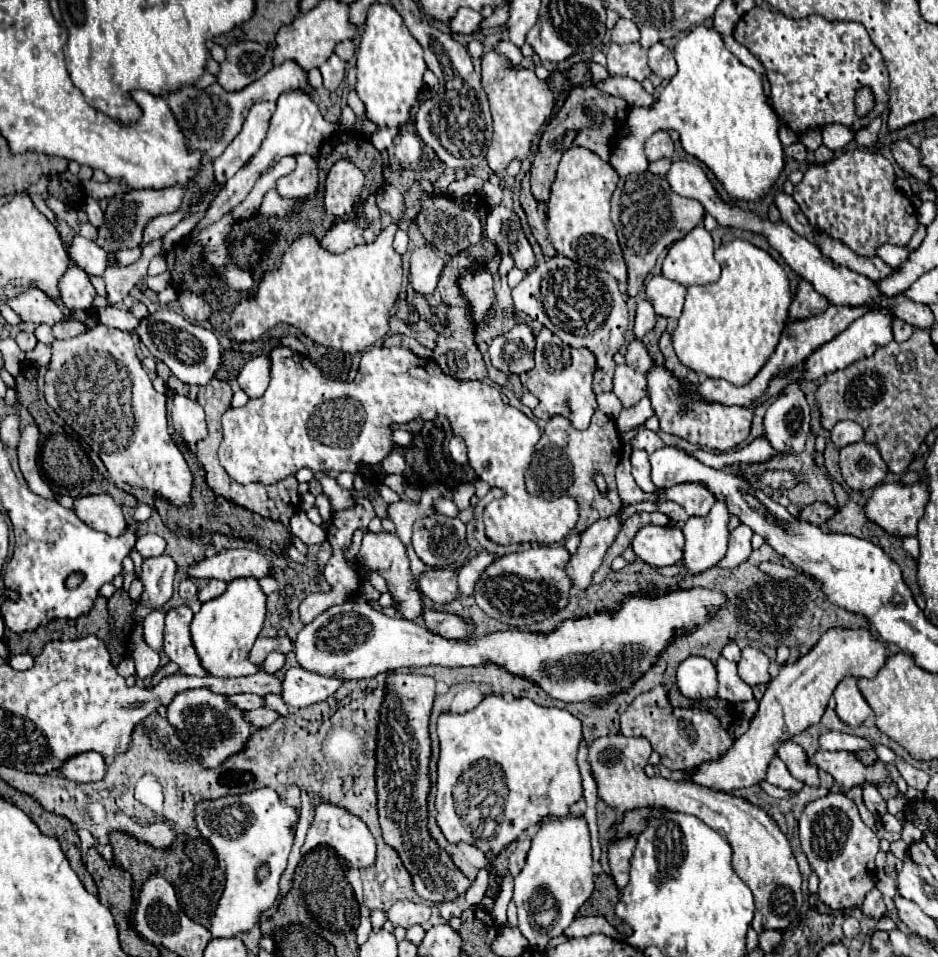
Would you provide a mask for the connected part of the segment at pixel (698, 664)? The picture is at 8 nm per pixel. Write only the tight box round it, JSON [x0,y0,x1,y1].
[678,657,716,699]

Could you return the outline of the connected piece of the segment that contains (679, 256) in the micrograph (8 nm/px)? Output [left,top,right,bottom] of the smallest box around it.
[662,225,720,287]

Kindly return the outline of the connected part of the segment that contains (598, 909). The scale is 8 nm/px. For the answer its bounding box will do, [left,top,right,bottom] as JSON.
[578,873,632,937]

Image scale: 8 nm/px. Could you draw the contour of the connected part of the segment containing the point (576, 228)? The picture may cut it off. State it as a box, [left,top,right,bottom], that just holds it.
[548,147,626,283]

